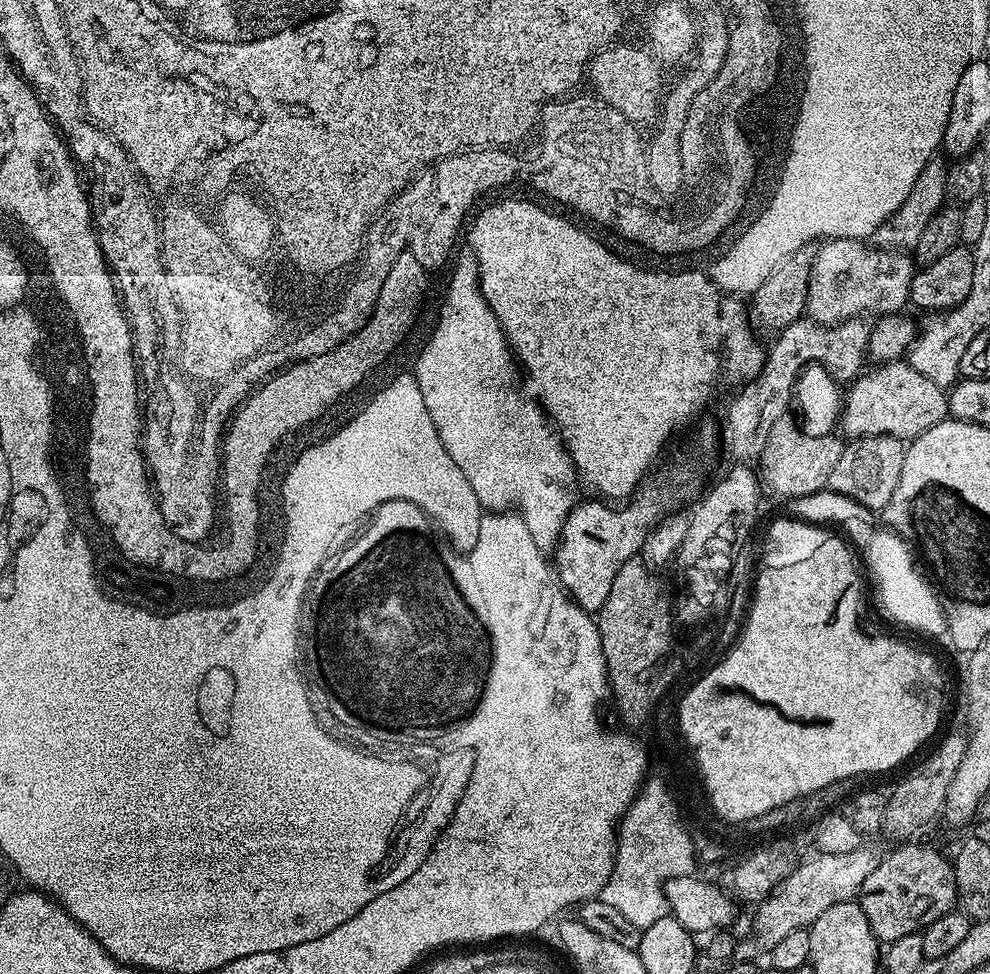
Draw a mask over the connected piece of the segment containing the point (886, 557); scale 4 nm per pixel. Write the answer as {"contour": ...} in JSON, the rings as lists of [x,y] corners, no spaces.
{"contour":[[[880,528],[864,543],[866,560],[876,576],[880,602],[885,612],[896,622],[930,636],[947,633],[945,614],[927,577],[919,570],[912,549],[895,532]]]}

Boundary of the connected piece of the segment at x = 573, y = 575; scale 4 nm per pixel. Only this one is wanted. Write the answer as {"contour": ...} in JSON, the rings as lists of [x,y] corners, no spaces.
{"contour":[[[591,499],[586,504],[577,503],[564,519],[554,549],[554,576],[573,600],[605,602],[610,586],[614,583],[614,576],[621,570],[622,564],[637,555],[635,550],[622,552],[622,536],[634,536],[634,514],[626,514],[623,507],[619,510],[607,508],[612,506]]]}

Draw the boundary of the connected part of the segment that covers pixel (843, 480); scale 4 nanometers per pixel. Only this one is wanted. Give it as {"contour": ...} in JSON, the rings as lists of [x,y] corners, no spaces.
{"contour":[[[862,436],[849,439],[842,450],[841,458],[834,465],[834,470],[830,471],[826,488],[845,495],[846,498],[853,499],[854,502],[861,503],[868,509],[882,510],[894,494],[894,490],[898,486],[898,478],[902,478],[902,462],[905,451],[905,441],[898,440],[893,436]]]}

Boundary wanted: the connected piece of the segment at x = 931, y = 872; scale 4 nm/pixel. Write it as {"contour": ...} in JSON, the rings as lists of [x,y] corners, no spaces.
{"contour":[[[901,843],[891,849],[889,856],[881,855],[878,866],[874,866],[860,887],[858,903],[862,914],[866,914],[870,930],[874,930],[876,939],[884,946],[911,932],[920,932],[934,918],[942,918],[942,914],[953,911],[958,904],[953,861],[916,843]]]}

